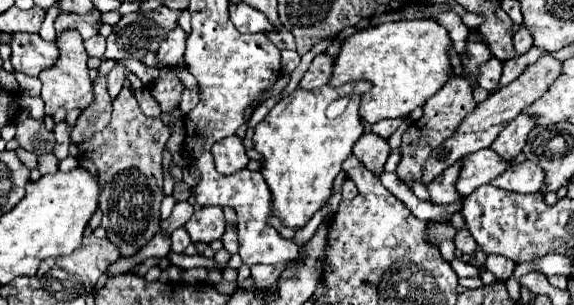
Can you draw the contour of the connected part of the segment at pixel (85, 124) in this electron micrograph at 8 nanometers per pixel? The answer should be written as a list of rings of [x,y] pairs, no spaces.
[[[99,75],[95,79],[95,101],[79,115],[73,131],[71,141],[75,145],[85,143],[85,139],[91,139],[93,133],[101,131],[109,123],[109,111],[111,111],[111,99],[105,91],[105,77]]]

